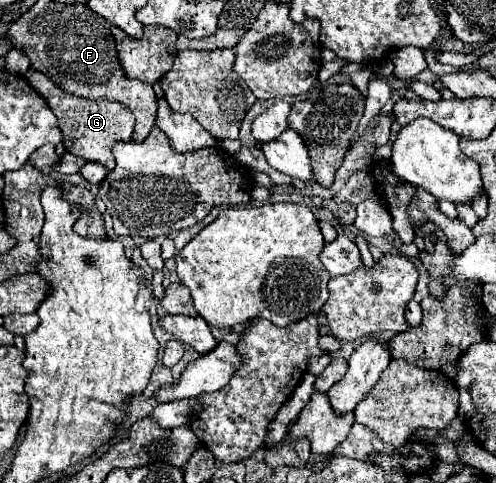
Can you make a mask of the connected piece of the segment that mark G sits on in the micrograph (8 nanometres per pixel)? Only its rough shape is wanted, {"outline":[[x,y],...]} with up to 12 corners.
{"outline":[[39,70],[25,78],[59,118],[65,150],[111,170],[131,140],[121,102],[89,102]]}

